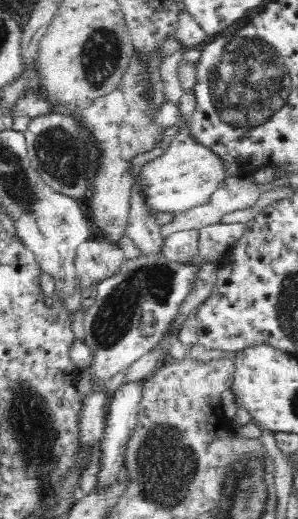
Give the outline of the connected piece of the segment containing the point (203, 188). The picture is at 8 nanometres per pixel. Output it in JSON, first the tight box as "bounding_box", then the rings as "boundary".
{"bounding_box":[135,90,226,213],"boundary":[[[194,90],[184,91],[179,99],[179,105],[175,109],[176,122],[172,128],[168,146],[157,155],[144,159],[135,174],[135,185],[143,196],[143,203],[158,212],[176,213],[187,211],[192,207],[207,203],[207,199],[217,190],[219,184],[226,179],[223,164],[212,155],[203,145],[199,146],[189,136],[188,127],[185,125],[196,106]]]}

